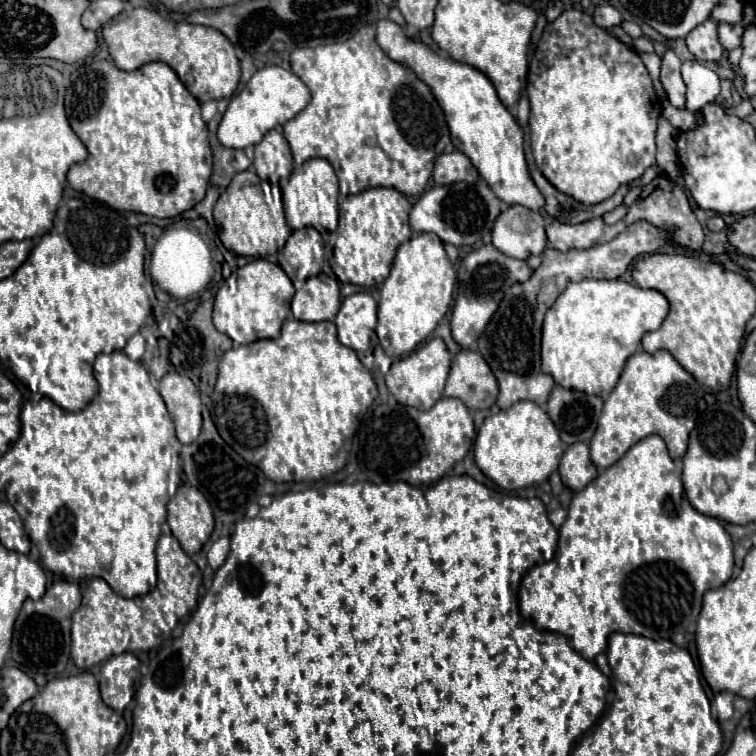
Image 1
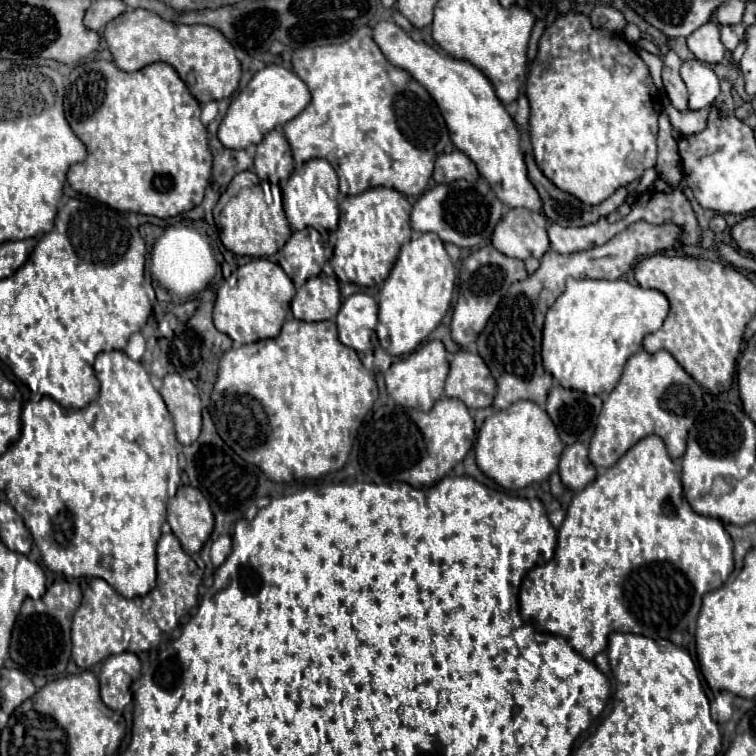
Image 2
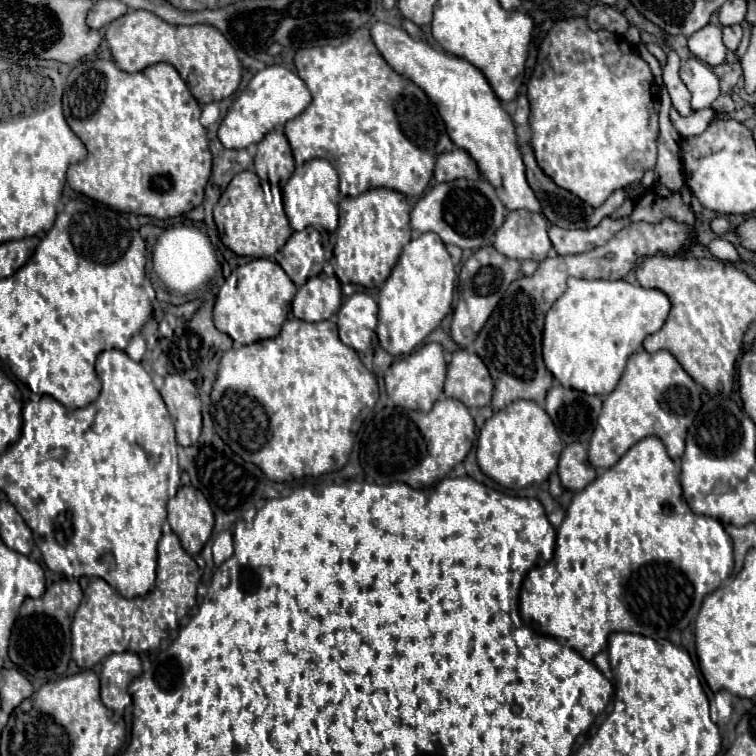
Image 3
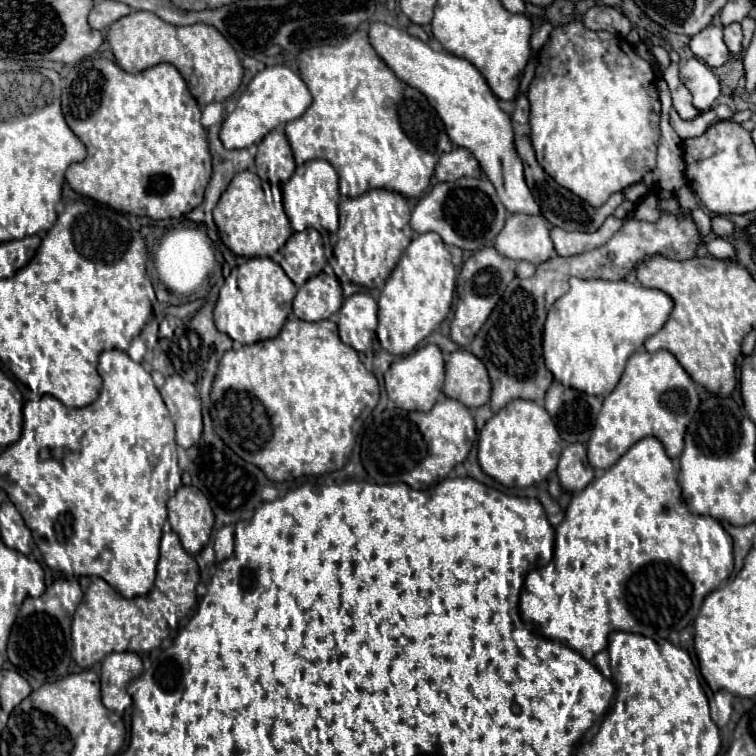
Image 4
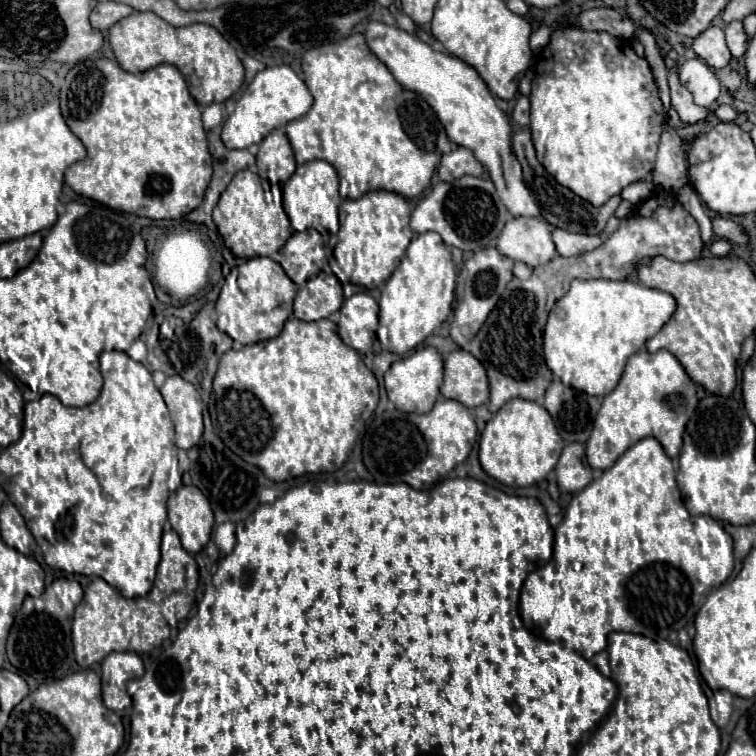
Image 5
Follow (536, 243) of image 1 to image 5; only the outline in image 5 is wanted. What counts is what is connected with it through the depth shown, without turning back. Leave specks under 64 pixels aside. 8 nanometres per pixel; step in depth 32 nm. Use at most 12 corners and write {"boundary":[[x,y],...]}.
{"boundary":[[512,218],[498,252],[536,268],[556,256],[544,218]]}

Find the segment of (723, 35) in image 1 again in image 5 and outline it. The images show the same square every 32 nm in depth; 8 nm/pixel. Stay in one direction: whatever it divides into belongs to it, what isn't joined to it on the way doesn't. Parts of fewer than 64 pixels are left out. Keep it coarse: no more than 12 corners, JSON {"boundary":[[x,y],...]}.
{"boundary":[[742,22],[726,26],[726,44],[732,56],[744,56],[748,44]]}

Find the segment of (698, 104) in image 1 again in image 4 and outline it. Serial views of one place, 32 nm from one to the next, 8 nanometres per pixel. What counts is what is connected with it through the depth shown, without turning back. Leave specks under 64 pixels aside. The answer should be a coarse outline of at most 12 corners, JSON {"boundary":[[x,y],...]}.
{"boundary":[[698,58],[680,64],[692,104],[706,110],[720,96],[720,82]]}

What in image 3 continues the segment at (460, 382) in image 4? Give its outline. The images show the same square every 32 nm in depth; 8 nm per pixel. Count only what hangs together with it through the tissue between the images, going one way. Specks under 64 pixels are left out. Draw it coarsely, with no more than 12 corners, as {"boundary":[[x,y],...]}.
{"boundary":[[456,350],[444,394],[468,408],[490,406],[492,376],[480,356]]}

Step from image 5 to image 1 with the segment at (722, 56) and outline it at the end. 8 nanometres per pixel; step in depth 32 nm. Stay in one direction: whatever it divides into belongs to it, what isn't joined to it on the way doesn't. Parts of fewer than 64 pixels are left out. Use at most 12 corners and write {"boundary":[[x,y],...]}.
{"boundary":[[704,20],[688,36],[688,50],[704,62],[718,62],[724,48],[716,22]]}

